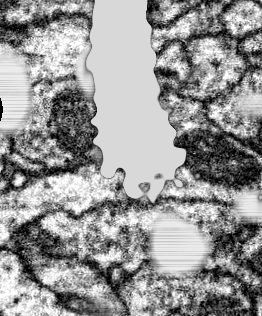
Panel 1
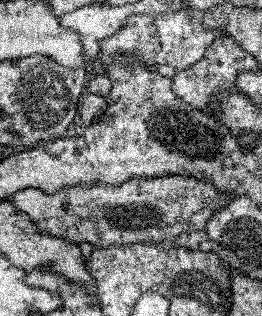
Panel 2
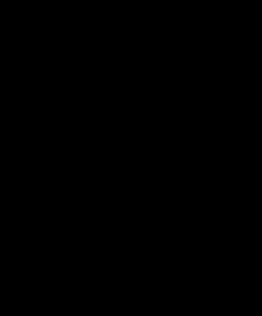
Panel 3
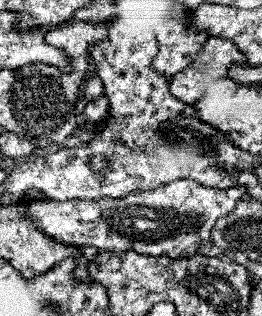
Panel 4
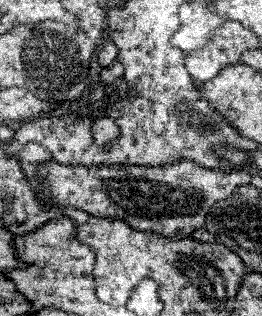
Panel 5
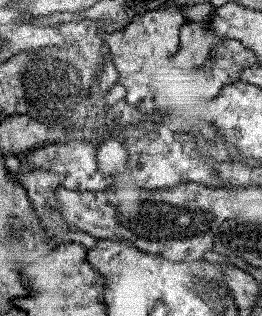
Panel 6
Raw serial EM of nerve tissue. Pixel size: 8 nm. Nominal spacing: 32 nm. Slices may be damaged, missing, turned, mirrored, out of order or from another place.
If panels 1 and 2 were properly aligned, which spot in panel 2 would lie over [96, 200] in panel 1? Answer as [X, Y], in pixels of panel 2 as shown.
[66, 178]

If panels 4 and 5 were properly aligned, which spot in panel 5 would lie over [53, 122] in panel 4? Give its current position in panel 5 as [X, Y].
[65, 84]

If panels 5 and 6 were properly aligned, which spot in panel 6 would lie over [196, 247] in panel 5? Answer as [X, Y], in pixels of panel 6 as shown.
[206, 267]

